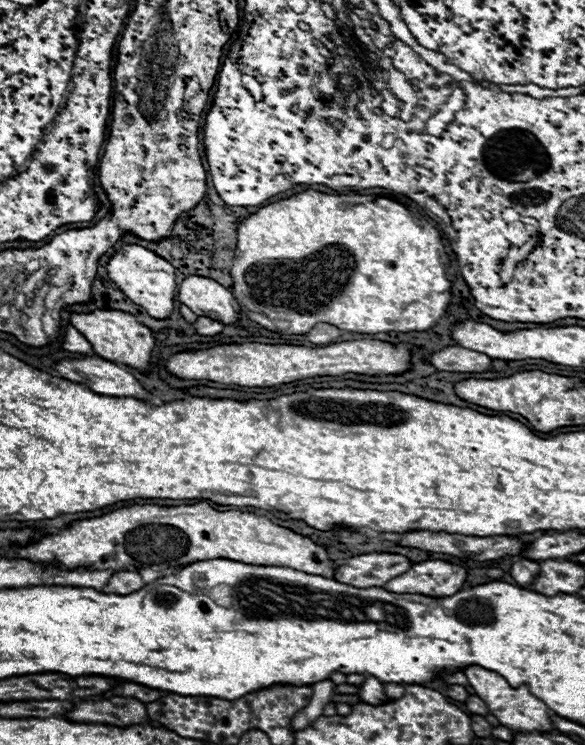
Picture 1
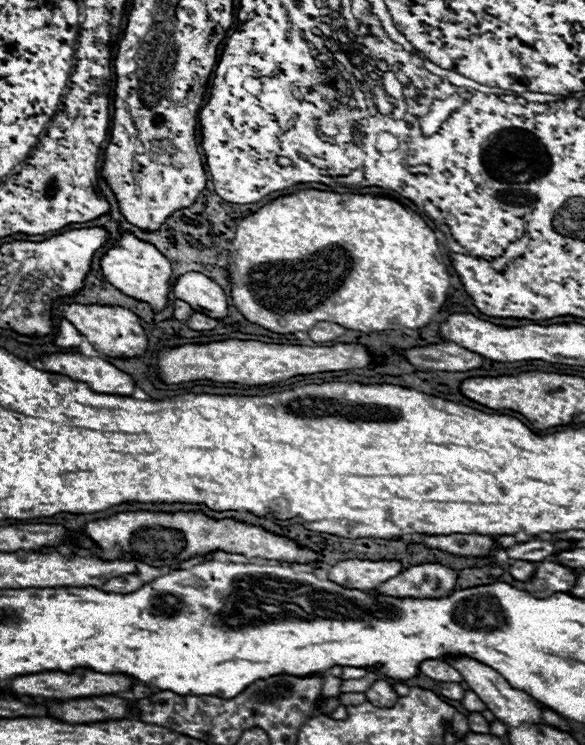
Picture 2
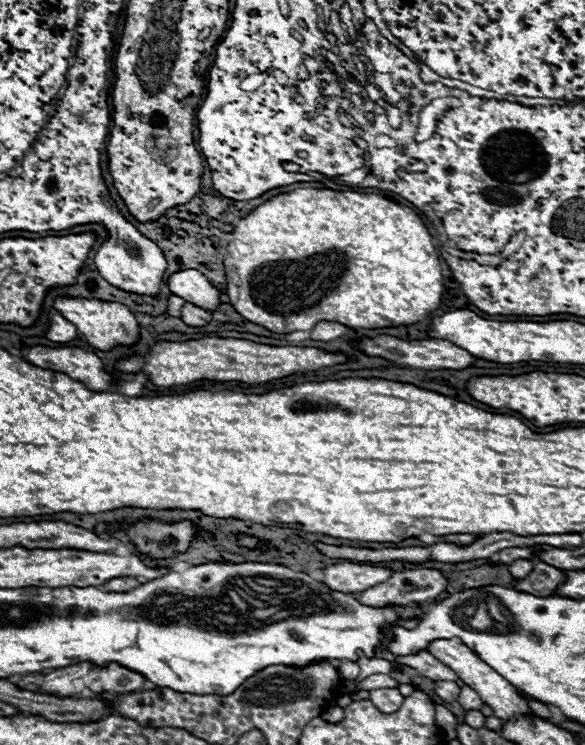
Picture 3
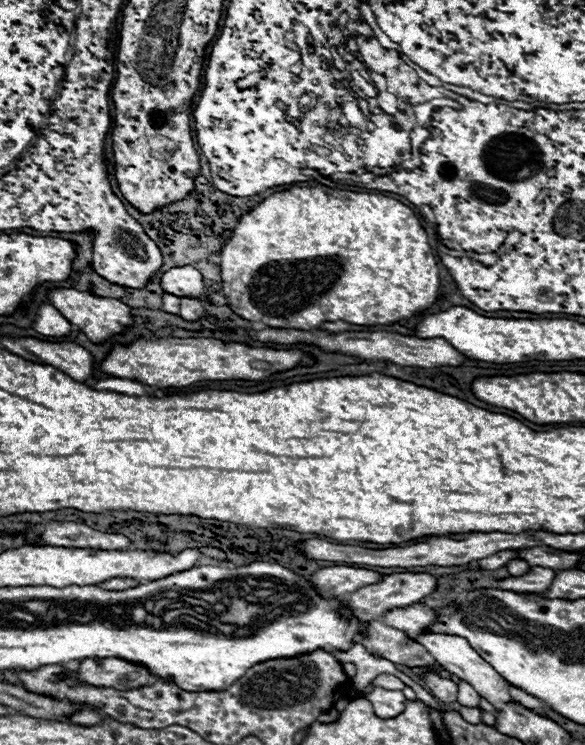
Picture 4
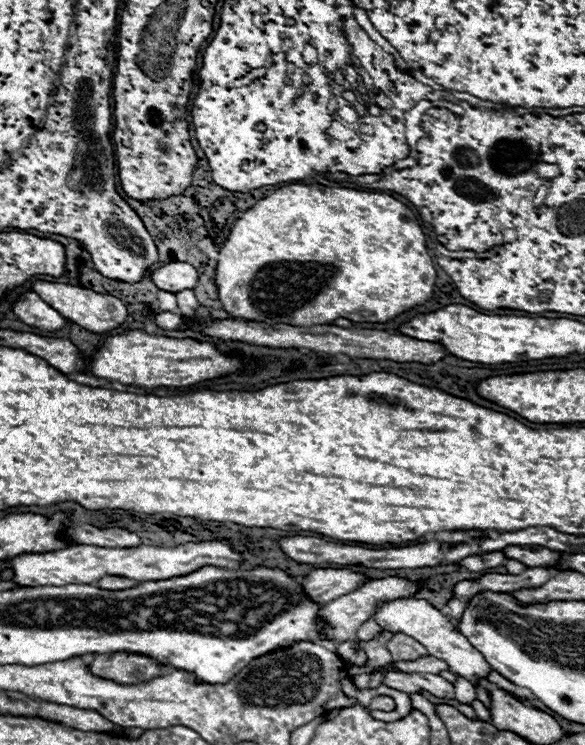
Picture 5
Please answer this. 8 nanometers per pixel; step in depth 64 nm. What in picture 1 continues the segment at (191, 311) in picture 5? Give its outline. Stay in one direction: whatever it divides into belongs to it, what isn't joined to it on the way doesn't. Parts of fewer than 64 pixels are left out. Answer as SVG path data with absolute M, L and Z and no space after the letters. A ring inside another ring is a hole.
M198 316L198 320L194 322L194 330L202 336L212 336L212 334L218 334L224 326L212 318L206 318L206 316Z

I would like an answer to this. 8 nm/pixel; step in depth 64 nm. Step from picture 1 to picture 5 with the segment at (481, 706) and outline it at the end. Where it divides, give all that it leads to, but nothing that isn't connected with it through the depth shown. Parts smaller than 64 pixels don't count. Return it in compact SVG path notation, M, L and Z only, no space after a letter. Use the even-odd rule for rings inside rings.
M456 676L456 682L454 682L454 698L458 702L464 702L464 704L470 704L472 700L476 700L476 692L474 692L474 686L470 680L462 678L462 676Z

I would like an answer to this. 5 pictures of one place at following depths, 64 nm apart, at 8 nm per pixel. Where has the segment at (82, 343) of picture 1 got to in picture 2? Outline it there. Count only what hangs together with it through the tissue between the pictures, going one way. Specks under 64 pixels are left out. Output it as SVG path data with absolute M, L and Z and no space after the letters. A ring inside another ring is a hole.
M60 318L58 326L56 326L54 342L62 348L78 348L80 342L82 342L82 334L66 318Z

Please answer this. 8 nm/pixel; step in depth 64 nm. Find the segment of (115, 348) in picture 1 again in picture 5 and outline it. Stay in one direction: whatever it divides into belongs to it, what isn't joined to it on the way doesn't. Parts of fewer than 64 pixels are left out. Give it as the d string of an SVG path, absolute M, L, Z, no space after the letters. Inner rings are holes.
M36 280L32 284L32 290L36 294L40 294L40 298L44 298L44 302L48 302L54 310L58 310L60 314L64 314L64 318L76 322L78 326L94 332L94 334L106 334L112 328L120 326L124 322L124 318L128 316L126 306L122 304L120 298L114 298L110 294L100 294L94 292L90 288L80 288L80 286L72 286L72 284L60 284L60 282L46 282L46 280Z

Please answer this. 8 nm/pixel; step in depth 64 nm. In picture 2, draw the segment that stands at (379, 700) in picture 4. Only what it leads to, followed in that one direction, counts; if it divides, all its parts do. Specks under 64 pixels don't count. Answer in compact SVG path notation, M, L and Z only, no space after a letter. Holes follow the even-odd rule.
M385 679L376 681L366 692L367 701L376 707L392 708L398 702L396 690Z

